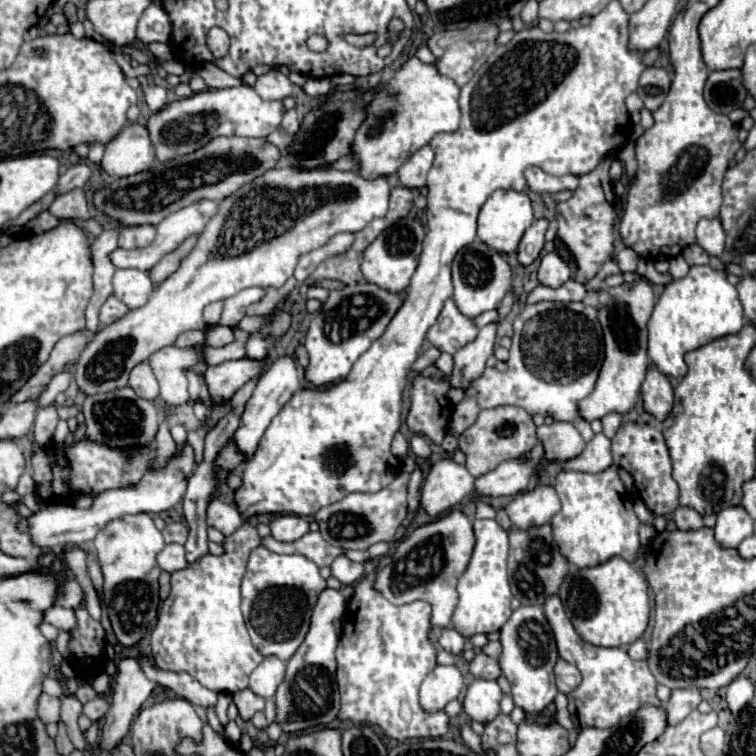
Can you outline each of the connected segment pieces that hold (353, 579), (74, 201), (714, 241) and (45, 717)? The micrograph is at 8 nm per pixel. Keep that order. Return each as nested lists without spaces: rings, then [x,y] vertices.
[[[338,556],[334,562],[332,562],[332,576],[338,578],[344,586],[348,584],[356,584],[364,578],[364,564],[356,564],[356,562],[350,562],[346,556]]]
[[[80,188],[58,196],[50,204],[48,210],[58,218],[80,218],[80,220],[88,220],[90,218],[88,202],[86,202],[86,196],[84,196],[84,192]]]
[[[702,218],[696,228],[696,242],[710,254],[720,256],[724,250],[726,232],[722,228],[720,218]]]
[[[40,694],[38,714],[40,714],[40,720],[44,724],[58,722],[60,720],[60,700],[54,696],[48,696],[48,694]]]

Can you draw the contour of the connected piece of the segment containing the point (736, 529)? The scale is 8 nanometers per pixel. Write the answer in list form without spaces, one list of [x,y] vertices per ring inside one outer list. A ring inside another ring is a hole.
[[[730,506],[718,514],[718,522],[714,526],[714,538],[724,548],[738,548],[738,544],[752,536],[754,520],[742,506]]]

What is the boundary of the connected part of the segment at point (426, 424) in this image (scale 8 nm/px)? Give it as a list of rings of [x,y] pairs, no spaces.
[[[418,374],[412,380],[410,390],[410,410],[406,416],[406,426],[414,434],[430,438],[434,444],[442,444],[452,416],[452,402],[448,400],[450,382],[434,380]]]

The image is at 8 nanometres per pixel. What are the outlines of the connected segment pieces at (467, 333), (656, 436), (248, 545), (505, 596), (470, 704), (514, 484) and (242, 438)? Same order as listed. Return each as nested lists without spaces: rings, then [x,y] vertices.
[[[446,300],[436,324],[428,330],[426,338],[440,352],[454,354],[464,344],[472,342],[476,334],[478,334],[478,328],[474,326],[474,322],[464,314],[460,314],[460,310],[452,300]]]
[[[624,424],[620,426],[618,434],[612,438],[612,456],[614,464],[634,478],[634,484],[644,500],[644,504],[650,508],[652,514],[668,516],[678,508],[678,486],[676,480],[672,478],[672,462],[668,456],[668,448],[664,442],[664,436],[658,428],[646,424]]]
[[[244,522],[244,526],[236,530],[236,534],[230,534],[224,538],[222,542],[224,554],[220,556],[204,554],[204,558],[198,558],[188,568],[172,574],[170,596],[162,604],[158,624],[150,638],[152,658],[160,670],[188,672],[202,686],[206,686],[212,692],[220,692],[220,694],[236,694],[248,688],[248,676],[264,660],[264,656],[252,646],[242,612],[240,612],[240,582],[246,572],[248,556],[256,546],[260,546],[260,542],[262,538],[258,536],[258,530],[252,524]]]
[[[474,520],[472,522],[476,544],[466,572],[458,580],[458,606],[452,616],[452,628],[460,630],[464,638],[472,634],[488,634],[502,628],[502,624],[510,618],[510,584],[506,572],[508,558],[508,532],[496,520]]]
[[[474,680],[464,698],[464,712],[482,724],[492,722],[500,714],[502,690],[496,680]]]
[[[538,442],[524,458],[502,462],[496,470],[478,476],[474,496],[516,496],[518,492],[526,490],[534,476],[536,464],[544,460],[542,452],[542,444]]]
[[[280,356],[276,358],[268,370],[262,372],[262,376],[258,378],[258,384],[252,392],[252,398],[248,400],[248,406],[244,406],[244,414],[240,418],[240,426],[234,432],[232,438],[236,438],[236,446],[240,446],[240,450],[244,450],[244,454],[248,454],[248,458],[252,458],[252,454],[256,452],[256,446],[260,442],[260,438],[264,436],[266,428],[270,426],[272,418],[280,412],[280,406],[284,406],[284,402],[288,402],[288,398],[292,398],[292,394],[302,386],[300,382],[300,374],[296,370],[296,360],[290,356]]]

